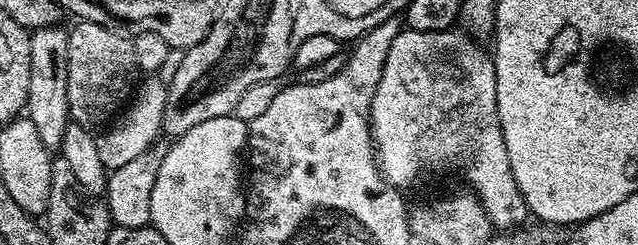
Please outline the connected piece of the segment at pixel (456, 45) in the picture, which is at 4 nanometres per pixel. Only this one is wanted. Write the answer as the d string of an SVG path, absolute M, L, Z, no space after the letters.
M459 29L400 30L389 49L389 57L385 57L385 69L371 102L371 138L379 170L394 187L408 189L422 177L423 170L456 171L467 178L466 186L478 195L485 213L491 218L492 228L511 229L522 224L529 212L523 194L517 189L499 124L495 61L478 46L482 47Z

